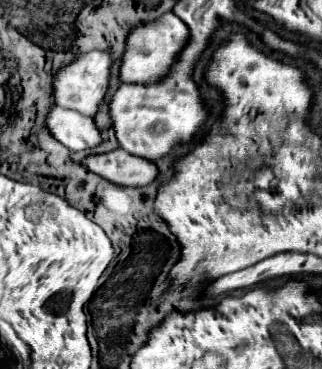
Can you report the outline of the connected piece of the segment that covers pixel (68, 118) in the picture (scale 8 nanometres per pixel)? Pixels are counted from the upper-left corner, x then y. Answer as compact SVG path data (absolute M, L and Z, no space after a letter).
M56 105L50 109L46 125L52 137L58 139L70 151L86 151L102 143L102 133L96 127L94 119L80 115L78 111L62 109Z

